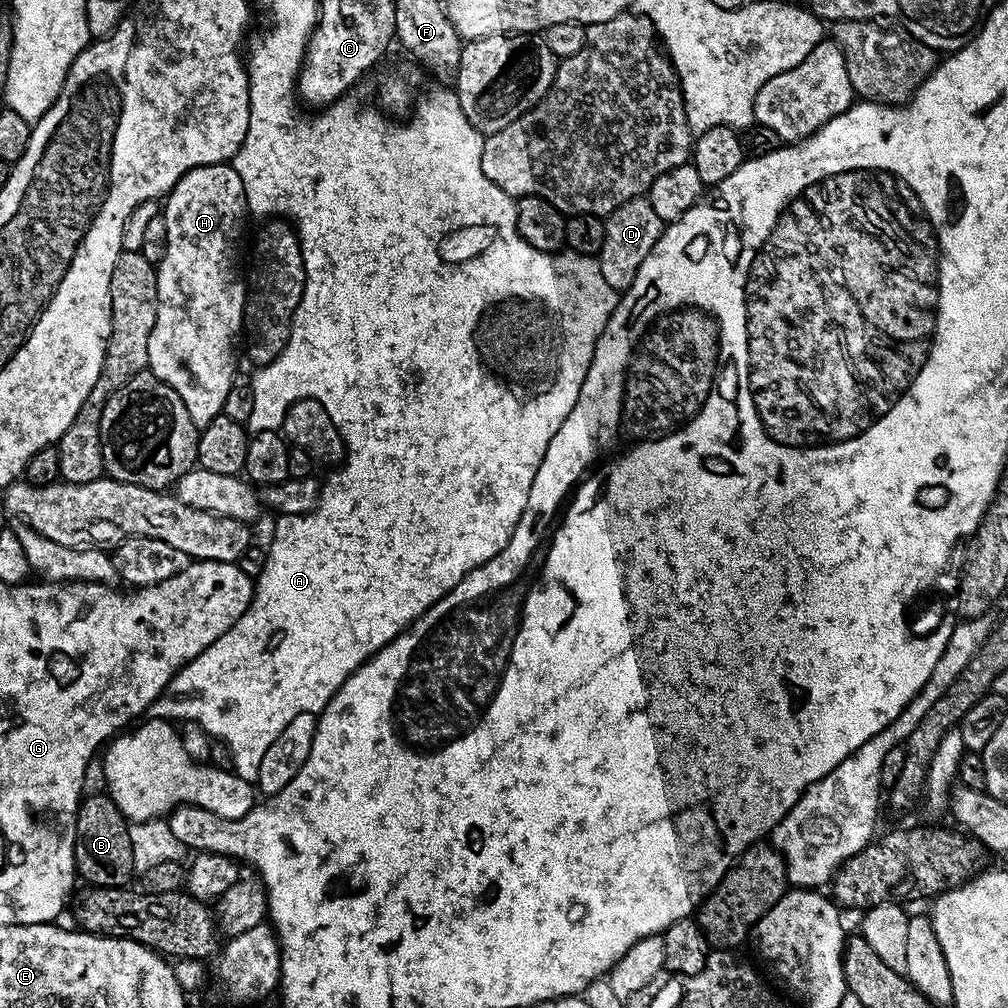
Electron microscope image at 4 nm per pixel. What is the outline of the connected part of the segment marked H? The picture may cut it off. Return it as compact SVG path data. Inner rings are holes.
M231 163L207 164L201 168L190 170L179 180L172 191L168 193L162 204L162 215L166 222L166 254L161 258L156 269L156 281L158 282L158 310L154 330L150 330L150 350L148 351L148 368L166 386L173 388L182 398L186 406L186 414L196 424L197 429L205 428L210 422L214 422L216 416L221 415L226 402L226 394L230 391L232 379L238 375L236 368L236 348L232 345L232 331L243 329L244 326L244 298L246 295L246 280L236 269L236 251L240 248L240 235L244 232L244 216L246 217L246 205L244 202L244 187L242 178L233 170Z

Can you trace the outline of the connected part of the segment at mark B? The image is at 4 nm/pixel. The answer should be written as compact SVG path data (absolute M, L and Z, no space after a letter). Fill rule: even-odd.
M111 795L84 796L76 811L76 871L85 881L101 888L133 883L135 864L130 846L129 821L120 813Z

